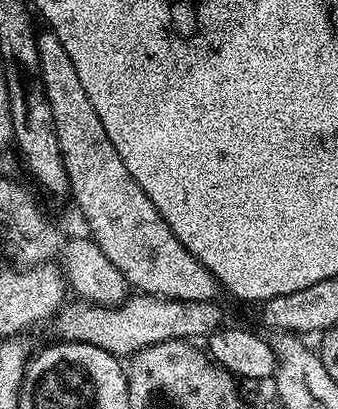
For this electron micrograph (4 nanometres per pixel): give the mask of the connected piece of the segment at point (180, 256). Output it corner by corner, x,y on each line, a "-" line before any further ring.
52,29
38,34
36,70
41,71
39,83
45,88
51,105
53,132
57,134
57,148
65,163
71,199
77,202
89,226
88,234
123,273
130,288
146,295
160,295
163,299
216,300
217,278
177,240
151,197
147,197
135,177
131,177
123,157
119,157
107,137
107,129
103,129
103,121
99,121
99,113
95,113
87,89
83,89
83,81
79,81
71,53
63,49
63,41
59,41

